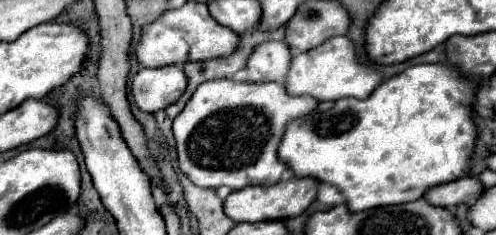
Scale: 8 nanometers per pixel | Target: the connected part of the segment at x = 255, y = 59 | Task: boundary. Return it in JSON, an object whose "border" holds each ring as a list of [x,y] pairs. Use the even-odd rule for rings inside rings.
{"border":[[[264,41],[248,57],[246,81],[250,83],[216,79],[202,83],[194,91],[184,111],[174,119],[174,139],[178,167],[196,187],[216,189],[226,185],[238,191],[248,185],[274,185],[288,171],[276,159],[276,147],[280,145],[284,127],[288,121],[308,115],[318,105],[308,95],[290,97],[284,91],[282,83],[292,55],[284,41]]]}

